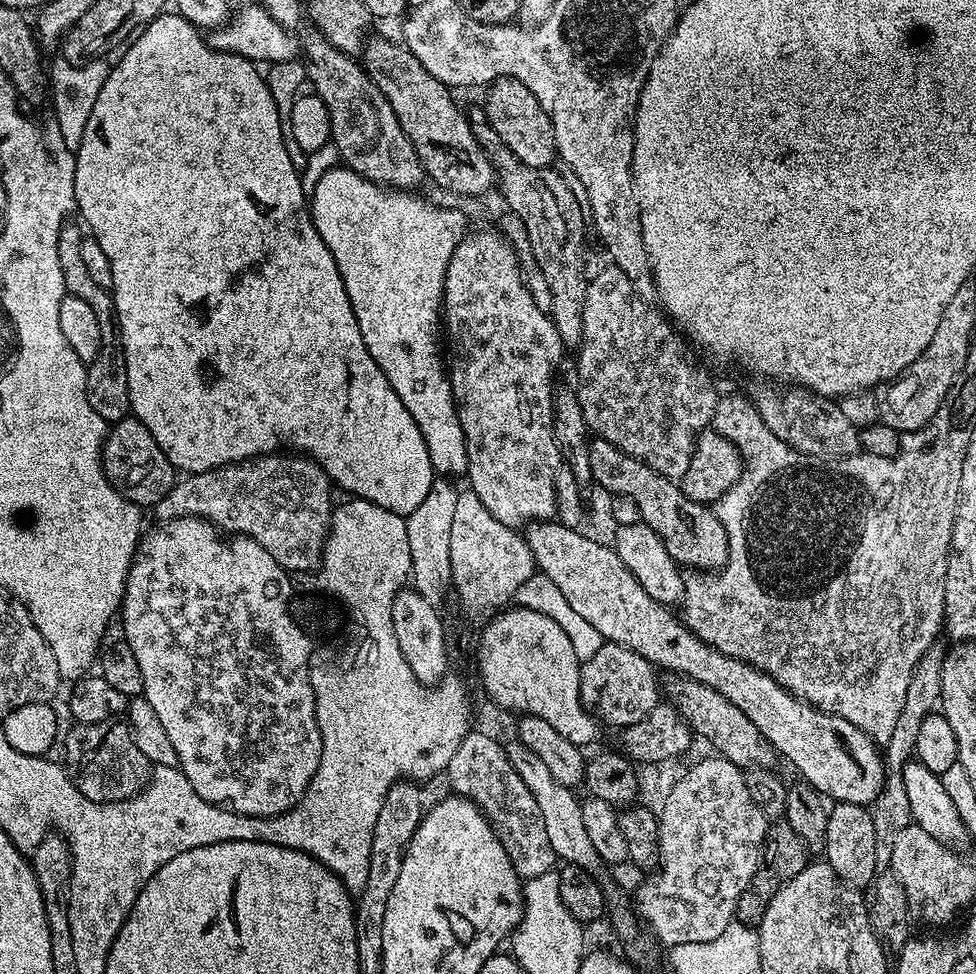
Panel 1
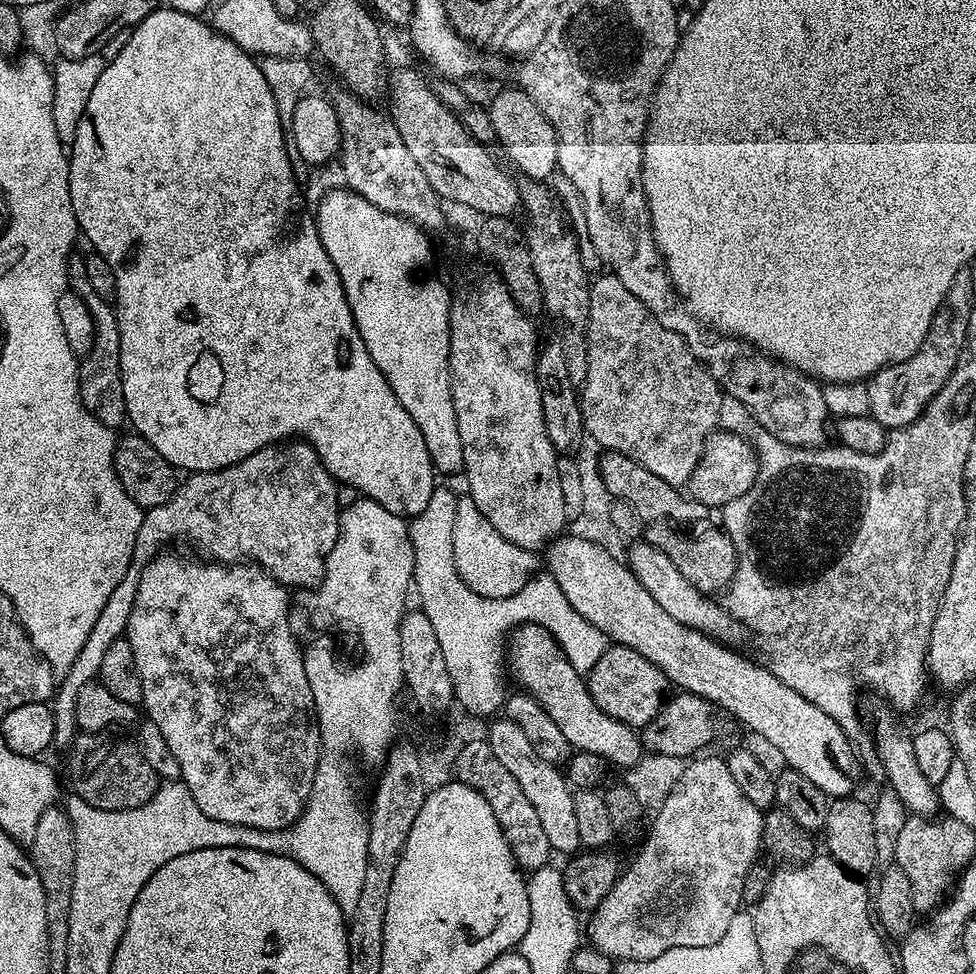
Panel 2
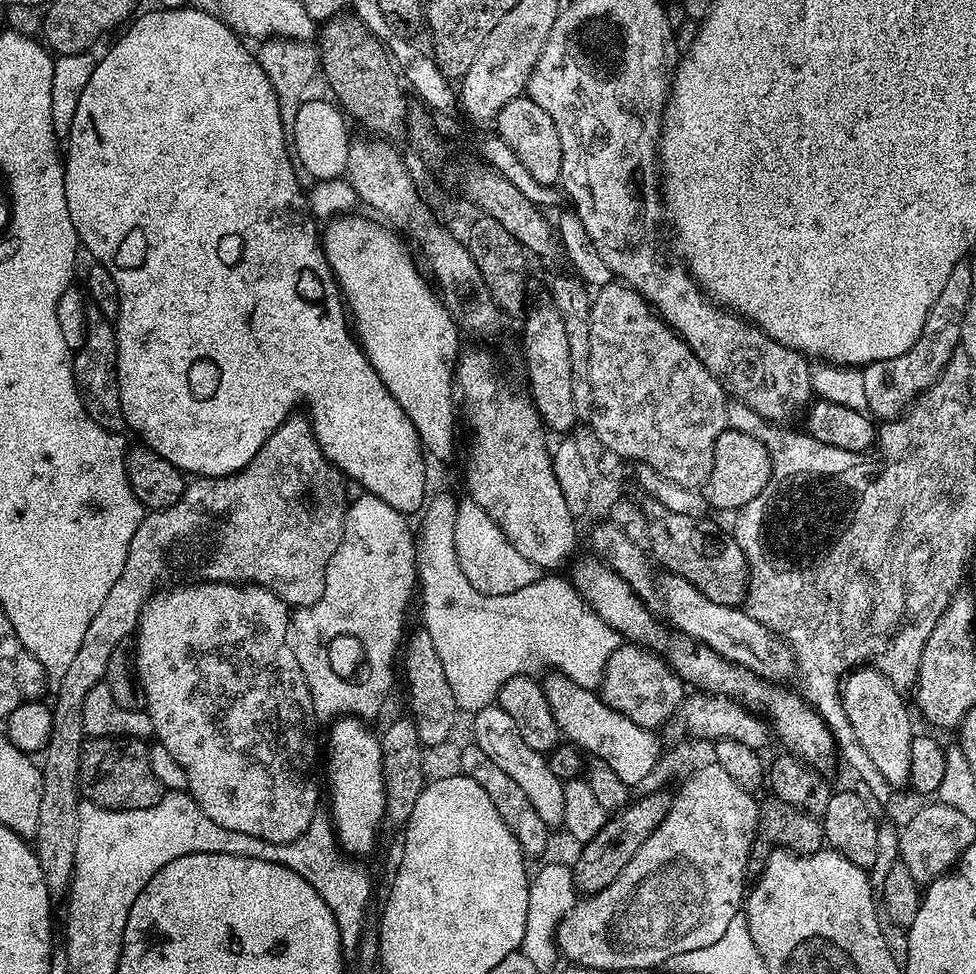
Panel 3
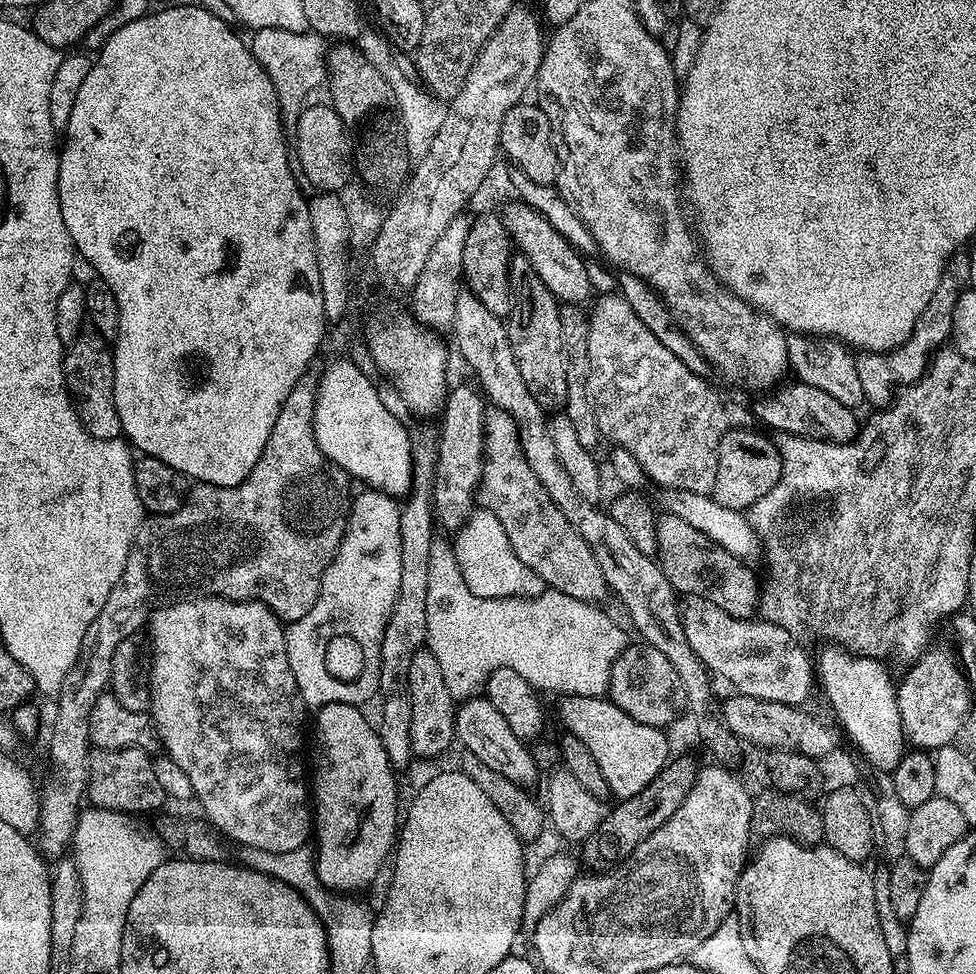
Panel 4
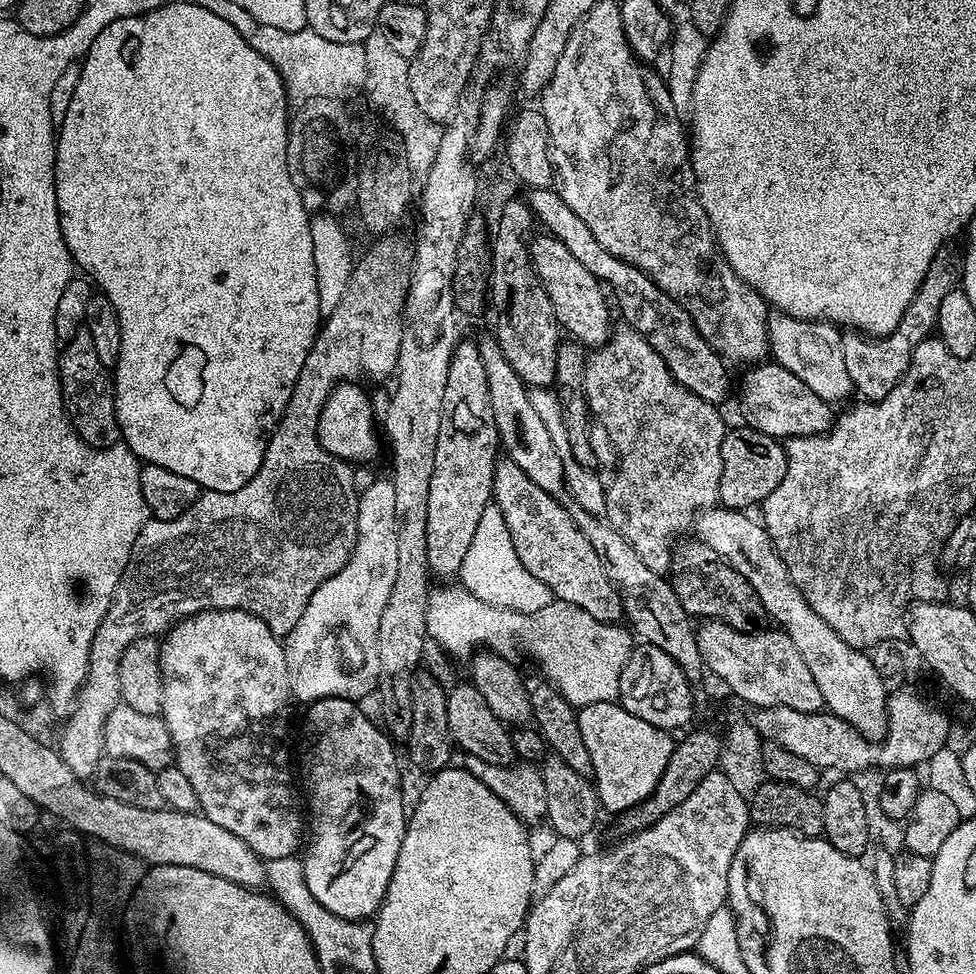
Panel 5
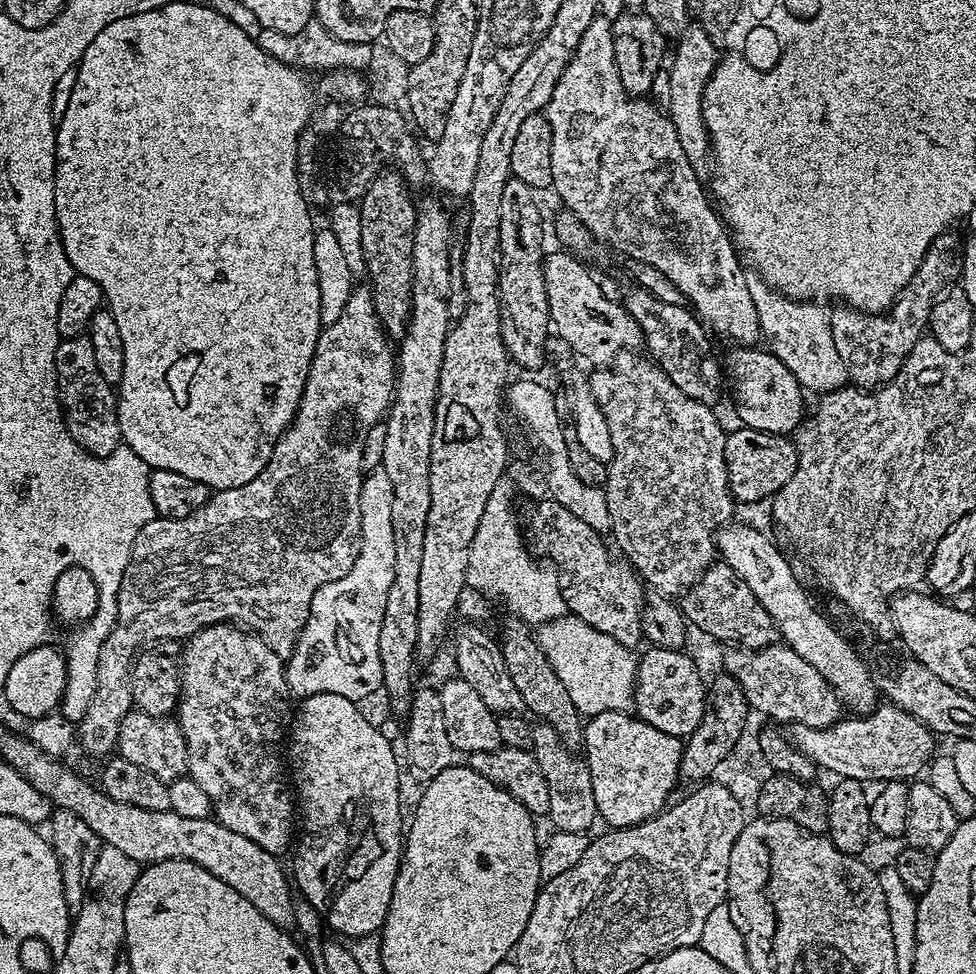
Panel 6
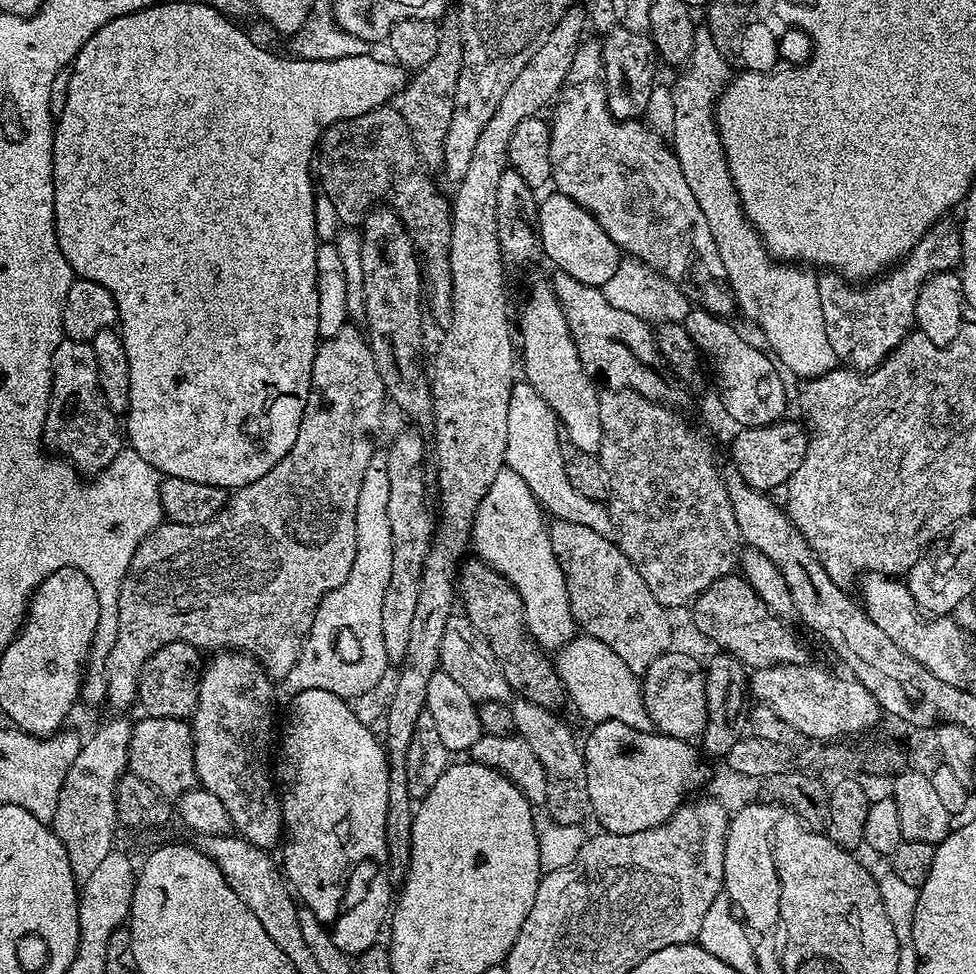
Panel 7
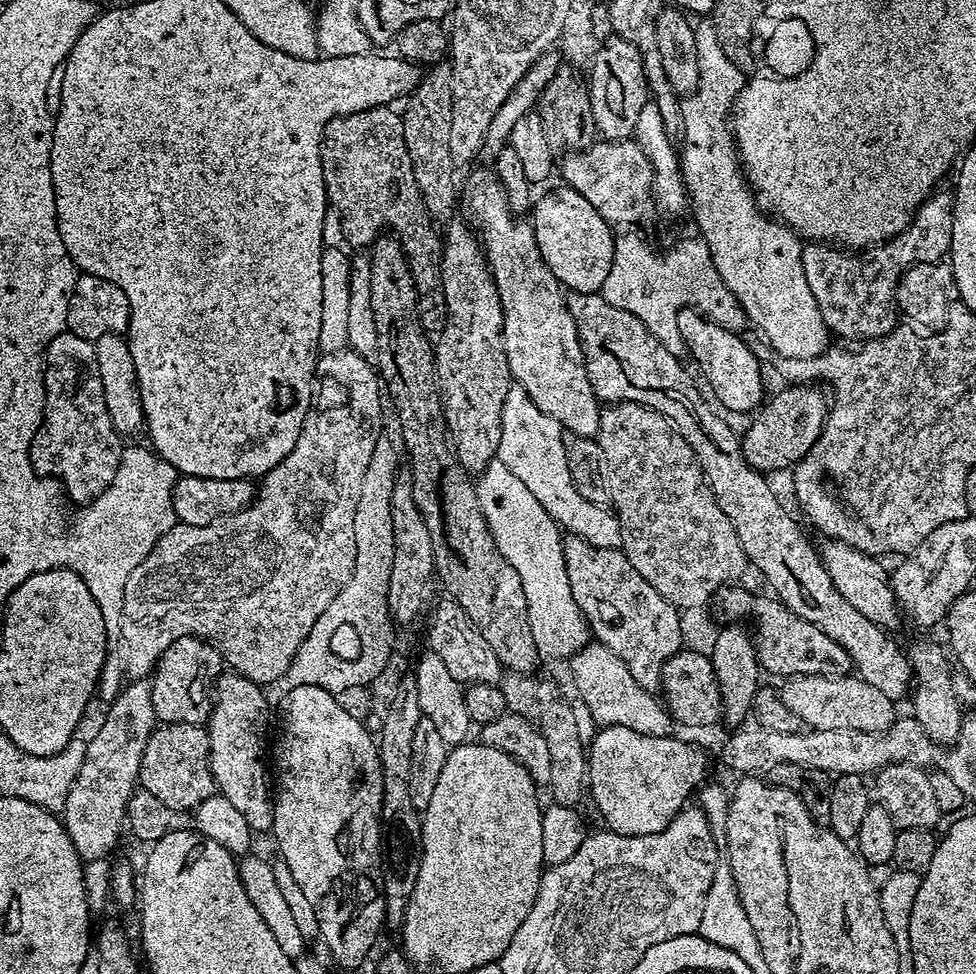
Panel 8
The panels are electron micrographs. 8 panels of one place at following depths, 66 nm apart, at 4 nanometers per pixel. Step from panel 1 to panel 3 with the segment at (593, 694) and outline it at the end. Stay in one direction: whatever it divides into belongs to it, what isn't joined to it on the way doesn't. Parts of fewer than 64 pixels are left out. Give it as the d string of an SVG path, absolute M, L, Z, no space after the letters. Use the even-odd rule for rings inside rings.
M624 642L618 650L614 650L614 654L610 654L610 662L606 662L598 695L606 702L606 706L618 714L626 714L630 722L638 722L638 726L656 730L659 729L659 724L664 724L671 716L677 715L684 702L686 685L662 656L657 656L638 644Z

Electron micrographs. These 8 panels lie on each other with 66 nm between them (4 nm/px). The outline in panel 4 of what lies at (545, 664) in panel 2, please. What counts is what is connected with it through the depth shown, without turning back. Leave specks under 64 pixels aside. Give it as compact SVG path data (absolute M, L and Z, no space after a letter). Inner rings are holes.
M564 696L560 704L560 720L571 735L586 742L586 750L594 754L594 762L602 766L609 793L617 801L646 790L670 759L670 741L654 726L634 722L617 704L598 696ZM669 750L669 753L668 753Z

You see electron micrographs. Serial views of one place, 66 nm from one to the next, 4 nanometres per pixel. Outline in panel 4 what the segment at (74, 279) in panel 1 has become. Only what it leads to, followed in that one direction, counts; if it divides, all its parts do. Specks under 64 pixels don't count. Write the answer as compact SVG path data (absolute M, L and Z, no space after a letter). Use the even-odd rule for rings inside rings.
M81 334L64 353L64 382L72 395L72 405L91 436L103 440L119 440L122 422L118 418L118 406L114 404L114 362L109 341L99 334Z

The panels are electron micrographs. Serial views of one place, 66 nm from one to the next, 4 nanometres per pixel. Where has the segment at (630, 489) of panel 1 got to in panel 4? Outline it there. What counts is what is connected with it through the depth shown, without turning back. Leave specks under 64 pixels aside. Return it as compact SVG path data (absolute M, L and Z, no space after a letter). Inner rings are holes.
M661 515L656 522L656 556L676 593L684 595L685 592L685 597L710 602L734 618L746 620L757 615L762 588L759 583L756 585L756 576L748 569L751 567L730 554L730 550L722 550L702 530L694 530L690 522Z

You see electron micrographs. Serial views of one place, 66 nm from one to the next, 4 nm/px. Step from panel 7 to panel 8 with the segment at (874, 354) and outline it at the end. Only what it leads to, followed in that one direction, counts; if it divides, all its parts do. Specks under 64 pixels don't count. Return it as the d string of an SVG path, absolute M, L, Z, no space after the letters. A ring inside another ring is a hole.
M951 191L933 192L910 227L893 240L873 247L864 261L856 257L859 255L828 242L808 242L801 247L800 261L806 282L810 282L810 294L814 294L814 302L818 302L818 310L822 310L822 322L826 322L833 337L852 340L857 328L868 336L864 338L879 338L897 327L896 290L900 277L916 264L939 264L951 253L953 199Z

